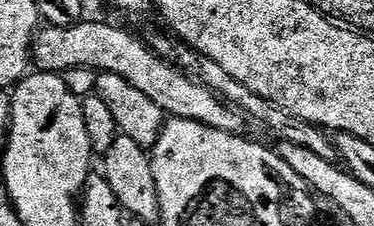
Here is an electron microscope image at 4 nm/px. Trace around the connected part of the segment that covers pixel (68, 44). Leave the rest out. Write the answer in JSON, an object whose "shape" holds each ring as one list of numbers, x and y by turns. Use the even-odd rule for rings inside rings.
{"shape":[[84,19,79,24,69,27,47,25,40,28,33,42,33,61,44,73,62,75,67,69,83,68,121,75,121,79,133,83,137,91,149,95,149,99,153,99,153,103,157,103,157,107,161,107,164,114,193,119,217,131,242,134,243,128,249,124,244,114,228,105,212,89,208,89,194,76,186,77,181,70,174,69,168,58,159,57,148,42,146,45,129,30,106,25,103,21]]}

